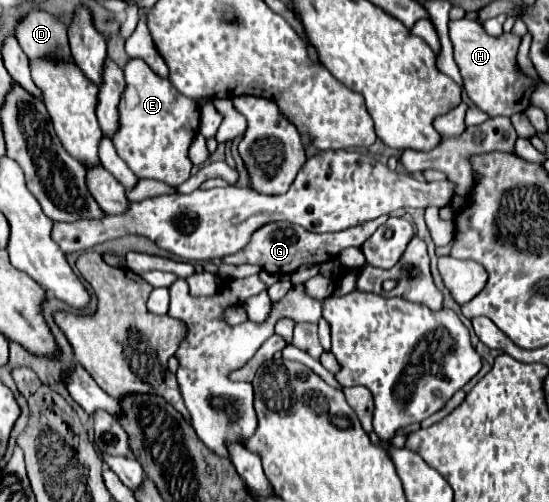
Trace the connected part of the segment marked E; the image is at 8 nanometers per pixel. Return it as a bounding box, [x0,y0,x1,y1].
[112,58,200,186]

